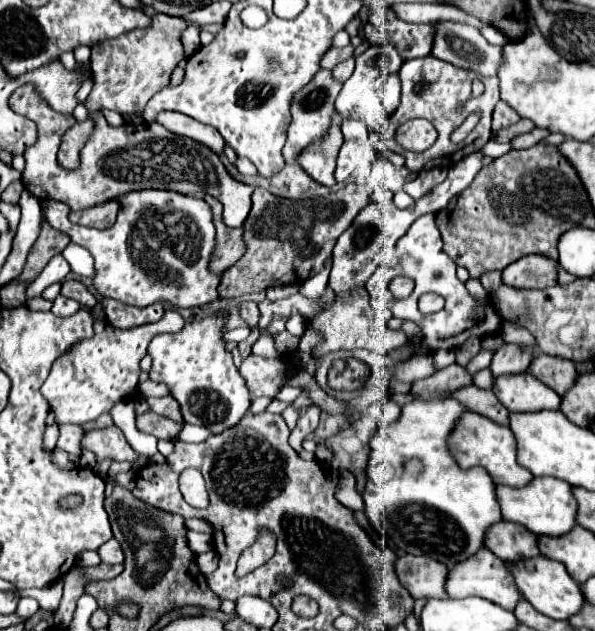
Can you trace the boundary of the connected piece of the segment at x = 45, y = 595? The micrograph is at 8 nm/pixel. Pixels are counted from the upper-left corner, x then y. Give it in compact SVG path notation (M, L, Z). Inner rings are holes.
M60 578L52 583L55 585L47 585L43 588L31 588L19 590L17 593L21 597L29 596L36 599L40 607L50 613L55 613L59 607L61 597L55 597L55 594L63 594L63 580Z

